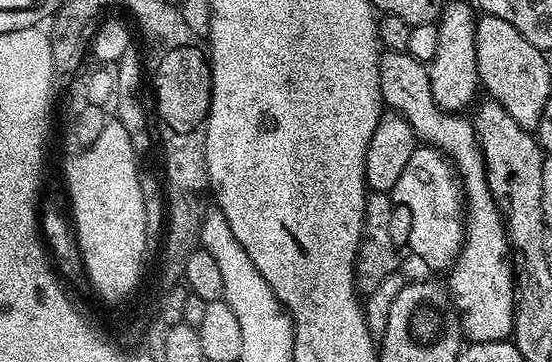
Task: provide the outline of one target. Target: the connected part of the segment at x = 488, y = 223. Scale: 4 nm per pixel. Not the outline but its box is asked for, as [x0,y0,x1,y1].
[378,51,516,343]

